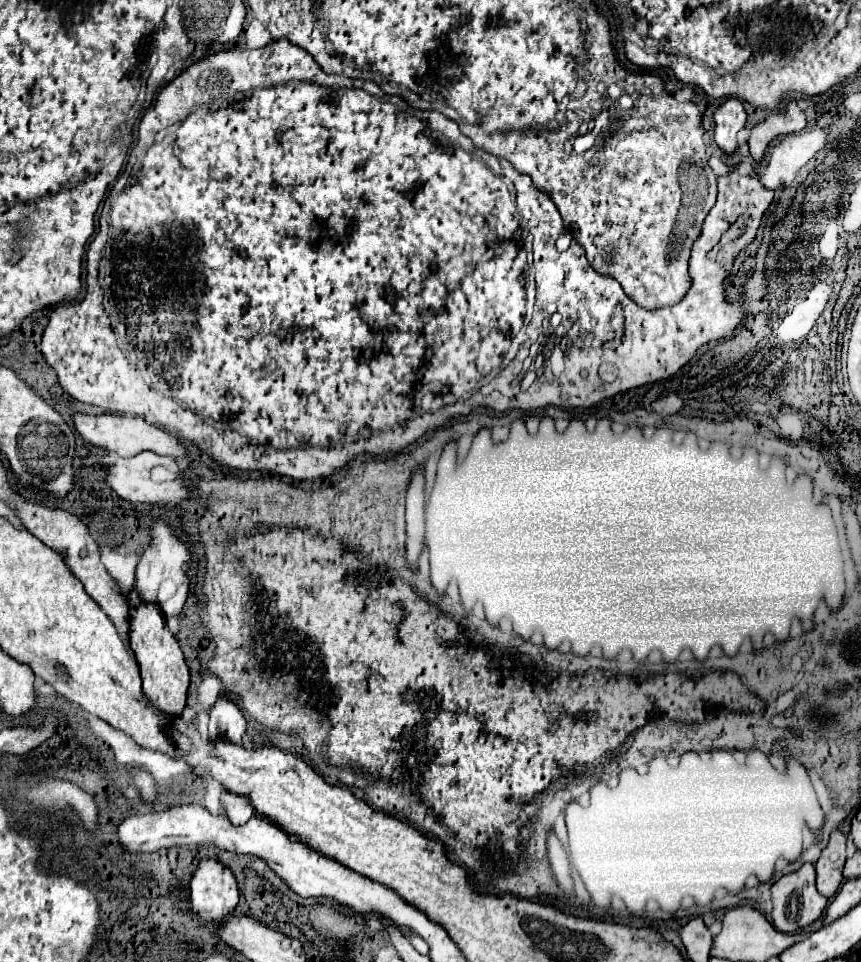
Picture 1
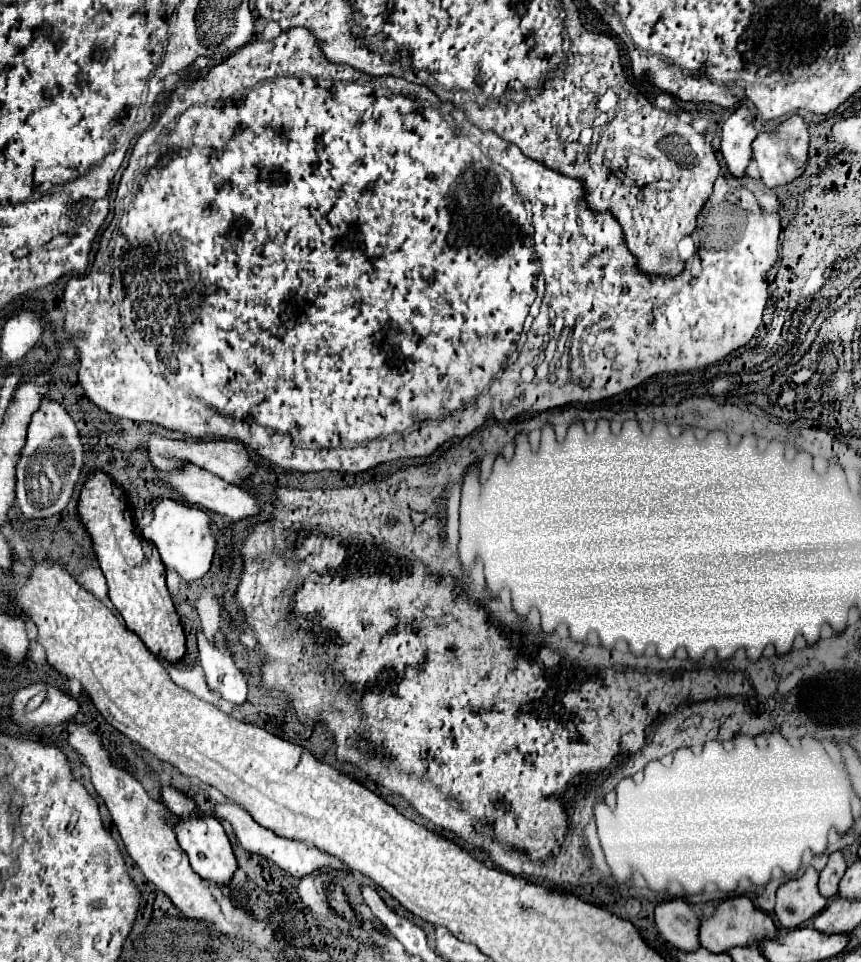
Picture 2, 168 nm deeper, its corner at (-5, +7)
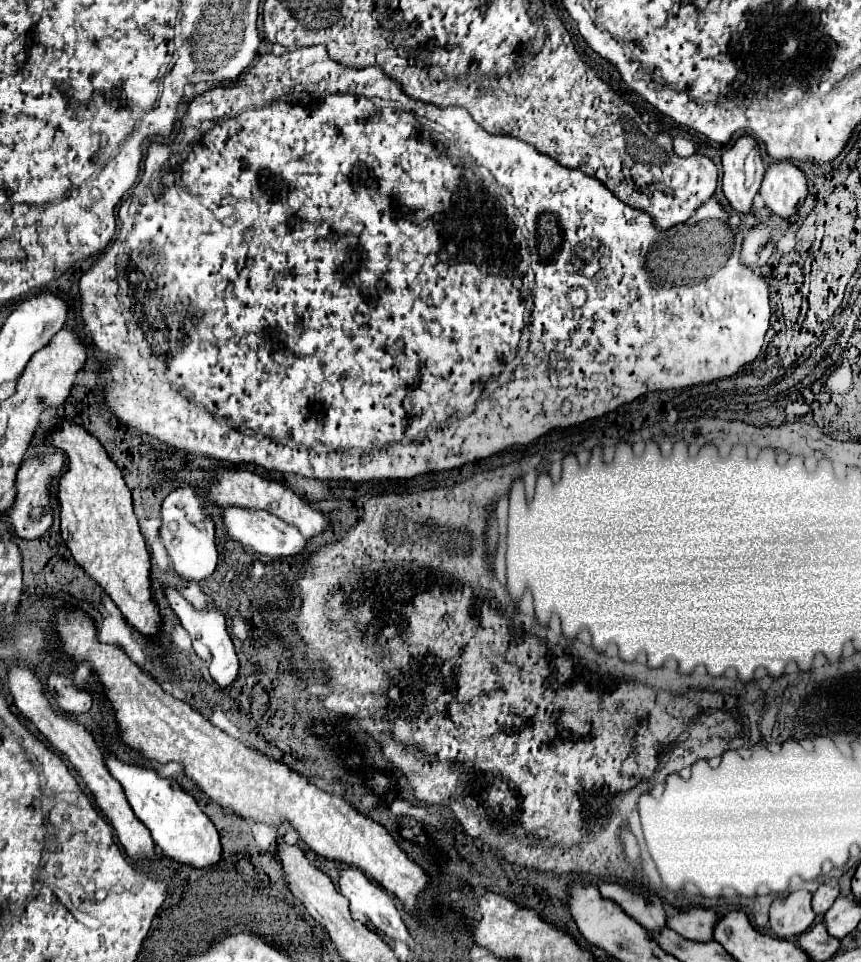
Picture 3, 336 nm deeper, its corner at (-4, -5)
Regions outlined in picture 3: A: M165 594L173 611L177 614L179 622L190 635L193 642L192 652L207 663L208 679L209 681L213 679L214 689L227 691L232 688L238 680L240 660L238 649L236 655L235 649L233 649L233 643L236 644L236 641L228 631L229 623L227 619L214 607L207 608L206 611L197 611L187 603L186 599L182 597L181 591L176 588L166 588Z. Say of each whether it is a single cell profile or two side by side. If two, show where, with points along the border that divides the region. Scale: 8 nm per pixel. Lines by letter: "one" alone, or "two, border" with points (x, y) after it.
A: one

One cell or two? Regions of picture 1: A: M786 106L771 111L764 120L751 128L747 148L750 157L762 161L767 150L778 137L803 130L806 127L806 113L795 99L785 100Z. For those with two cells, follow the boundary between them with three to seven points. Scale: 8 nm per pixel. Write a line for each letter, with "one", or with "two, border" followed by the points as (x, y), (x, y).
A: one

